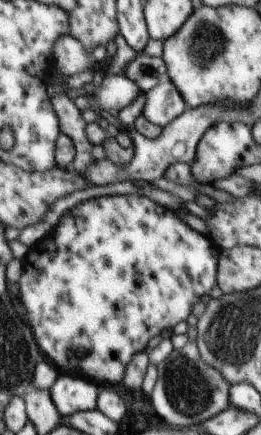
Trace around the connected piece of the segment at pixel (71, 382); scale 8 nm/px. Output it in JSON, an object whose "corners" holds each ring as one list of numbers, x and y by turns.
{"corners":[[62,373,49,389,52,400,60,415,71,417,81,410,95,410,97,406,97,386,81,374]]}

